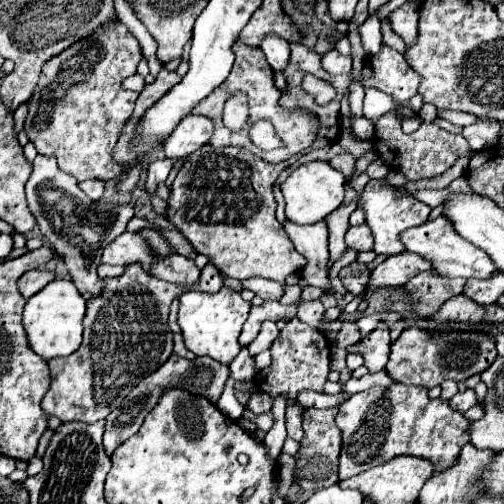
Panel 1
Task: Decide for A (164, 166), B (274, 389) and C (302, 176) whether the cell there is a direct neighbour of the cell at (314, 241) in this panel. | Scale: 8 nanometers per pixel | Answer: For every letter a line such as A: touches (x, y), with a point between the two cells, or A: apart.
A: apart
B: apart
C: touches (303, 224)

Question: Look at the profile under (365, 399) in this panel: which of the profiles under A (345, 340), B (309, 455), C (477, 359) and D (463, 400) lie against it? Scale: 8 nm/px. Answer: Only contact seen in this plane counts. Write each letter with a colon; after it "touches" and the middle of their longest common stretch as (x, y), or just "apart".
A: apart
B: touches (341, 441)
C: touches (412, 384)
D: touches (453, 409)

